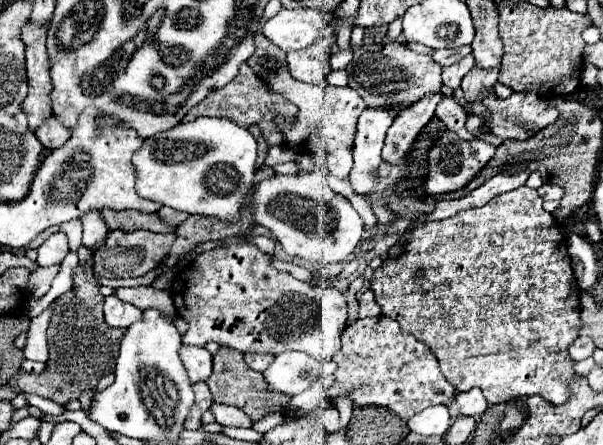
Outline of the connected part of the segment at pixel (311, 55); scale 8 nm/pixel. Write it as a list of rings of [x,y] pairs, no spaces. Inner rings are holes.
[[[333,22],[327,24],[325,36],[317,40],[313,46],[305,50],[295,50],[287,54],[287,64],[289,64],[289,74],[295,80],[303,80],[321,88],[329,86],[329,48],[335,44],[335,32],[333,32]]]

